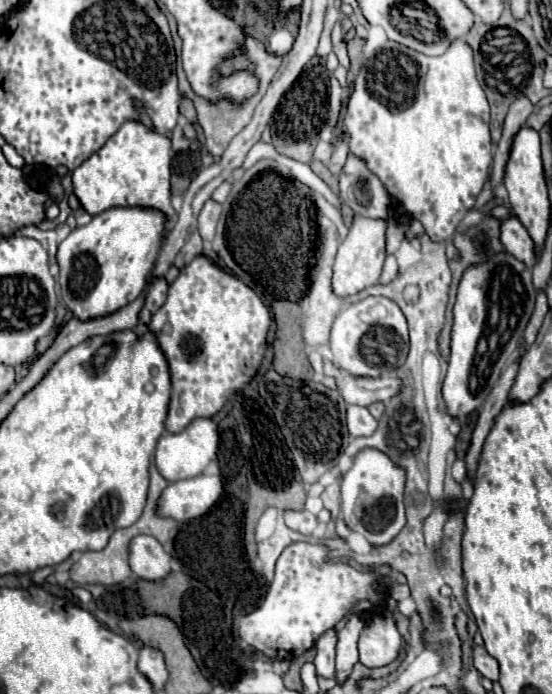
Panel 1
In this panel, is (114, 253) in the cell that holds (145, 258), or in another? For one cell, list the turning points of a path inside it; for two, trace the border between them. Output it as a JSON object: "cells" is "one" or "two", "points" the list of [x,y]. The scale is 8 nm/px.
{"cells":"one","points":[[131,248]]}

